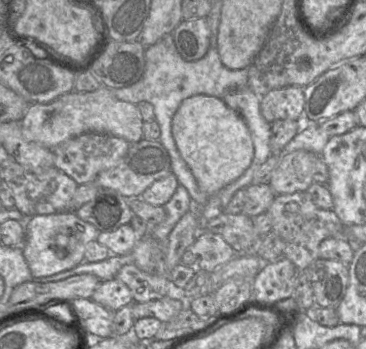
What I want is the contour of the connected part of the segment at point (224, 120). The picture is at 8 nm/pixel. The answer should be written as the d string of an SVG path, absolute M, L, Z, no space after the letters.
M199 94L183 100L172 119L172 135L181 157L196 179L199 190L208 197L240 178L254 158L254 145L246 122L222 99L214 96Z

